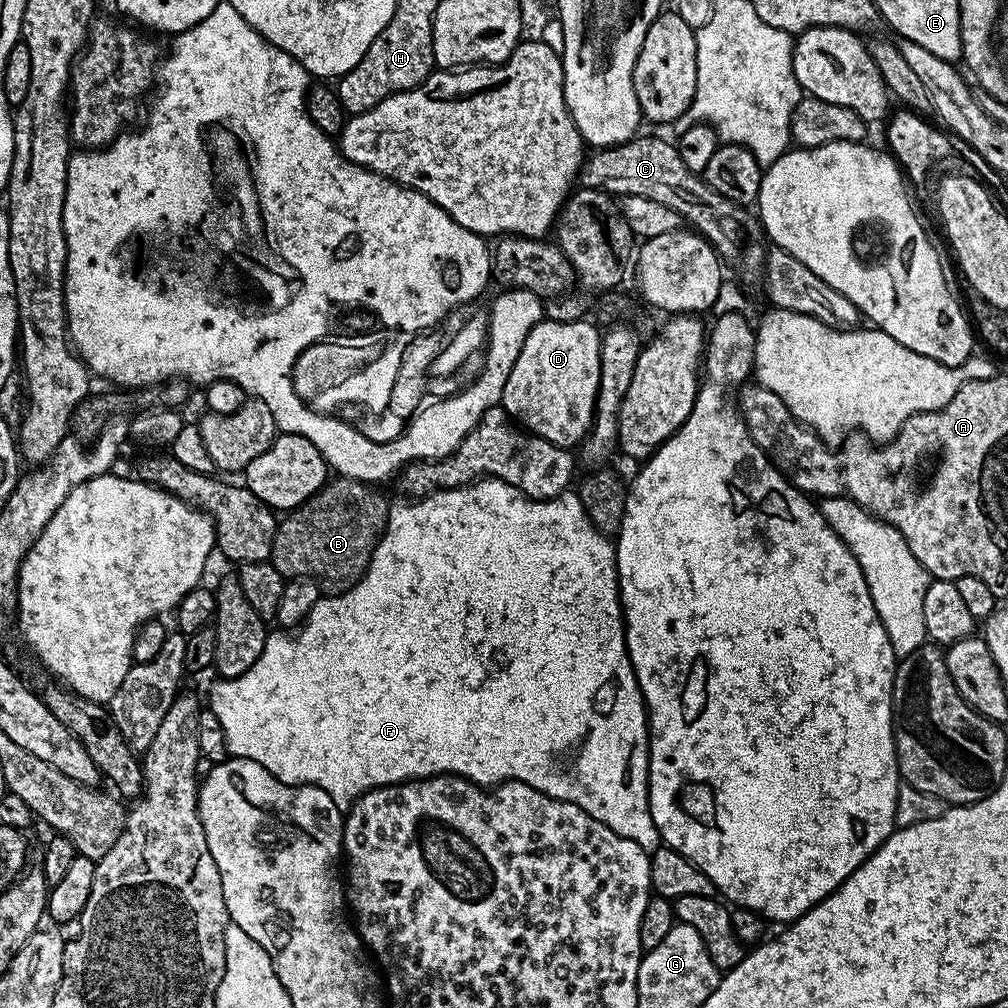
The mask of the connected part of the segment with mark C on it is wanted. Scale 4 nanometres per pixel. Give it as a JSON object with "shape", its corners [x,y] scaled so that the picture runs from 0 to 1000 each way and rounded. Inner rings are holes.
{"shape":[[[632,133],[622,143],[588,150],[575,168],[576,187],[601,190],[608,196],[632,194],[657,200],[672,210],[680,223],[686,224],[730,269],[729,277],[735,283],[753,283],[758,276],[758,258],[762,254],[758,223],[741,205],[716,196],[691,172],[677,161],[670,142],[655,135]]]}

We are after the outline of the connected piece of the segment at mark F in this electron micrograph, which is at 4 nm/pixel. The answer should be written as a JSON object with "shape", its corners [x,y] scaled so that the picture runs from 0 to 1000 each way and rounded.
{"shape":[[[481,474],[473,476],[471,480],[462,480],[459,484],[438,484],[432,488],[426,488],[424,492],[400,495],[394,500],[392,497],[386,503],[383,526],[367,554],[367,562],[352,581],[341,587],[318,590],[312,605],[308,605],[306,614],[297,620],[293,626],[267,626],[264,641],[260,645],[256,657],[252,657],[252,661],[248,661],[248,665],[244,665],[244,669],[231,675],[215,674],[216,677],[211,681],[206,694],[210,697],[207,698],[209,706],[216,708],[216,716],[220,716],[220,724],[224,724],[224,740],[227,751],[256,756],[282,778],[310,778],[313,782],[323,784],[323,788],[327,788],[327,792],[331,792],[331,800],[335,800],[335,804],[340,807],[344,807],[349,797],[367,784],[382,782],[388,778],[401,778],[405,774],[424,774],[426,770],[439,770],[441,768],[459,770],[467,778],[477,780],[491,780],[506,774],[513,774],[522,780],[530,780],[530,784],[534,784],[546,792],[571,798],[577,804],[581,804],[581,808],[585,808],[590,813],[597,815],[605,823],[609,823],[609,827],[613,827],[617,831],[625,831],[625,835],[633,835],[633,839],[637,839],[639,845],[645,847],[650,841],[656,840],[657,834],[649,819],[649,812],[645,808],[645,800],[643,799],[643,704],[639,701],[639,693],[635,688],[623,646],[619,644],[619,609],[615,605],[615,582],[613,581],[613,565],[611,564],[610,539],[604,533],[597,531],[587,521],[574,491],[567,486],[551,492],[548,496],[530,496],[518,486],[514,486],[502,478]]]}

